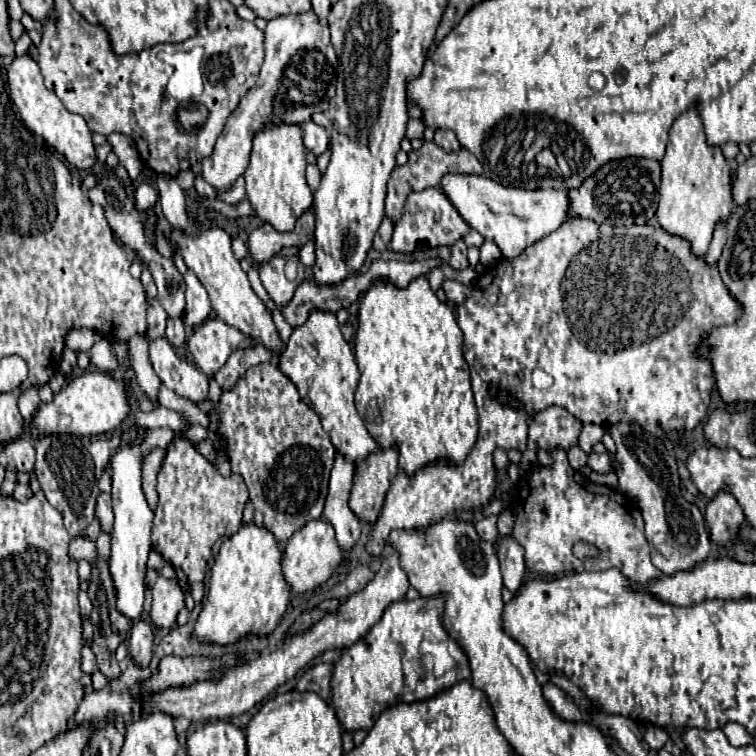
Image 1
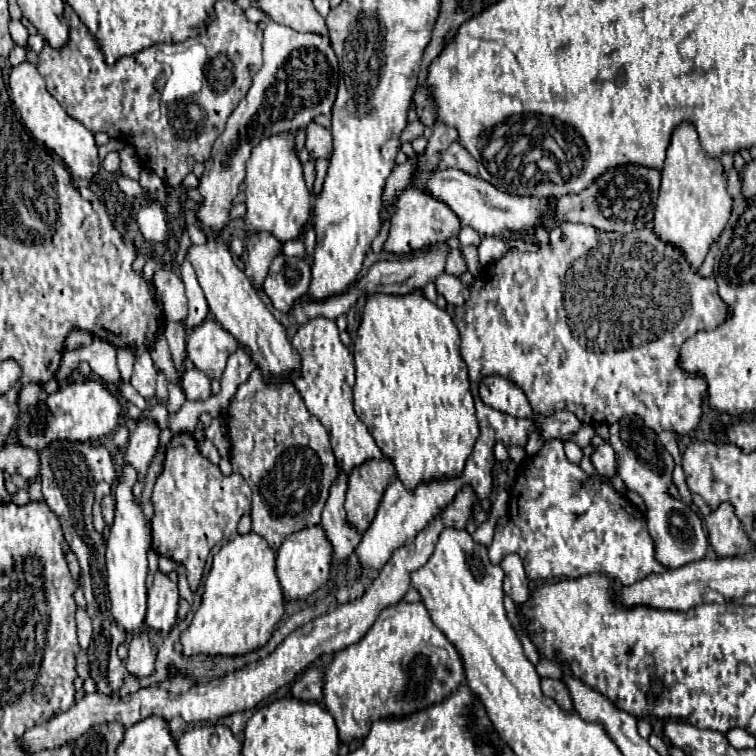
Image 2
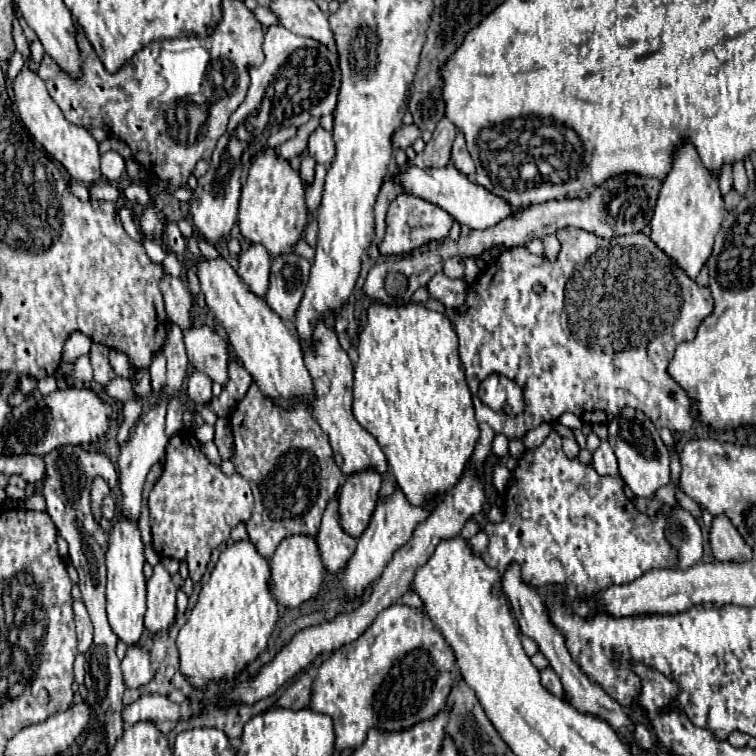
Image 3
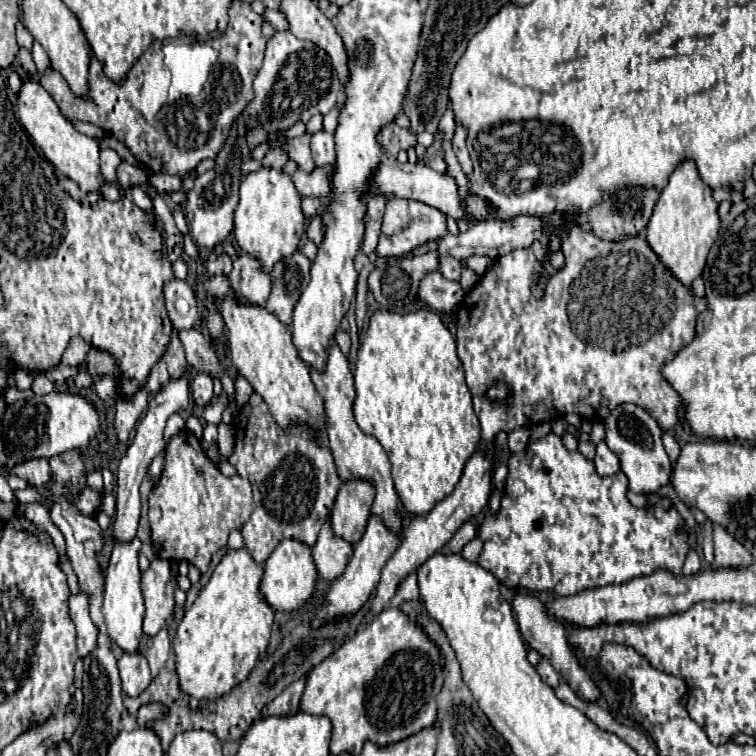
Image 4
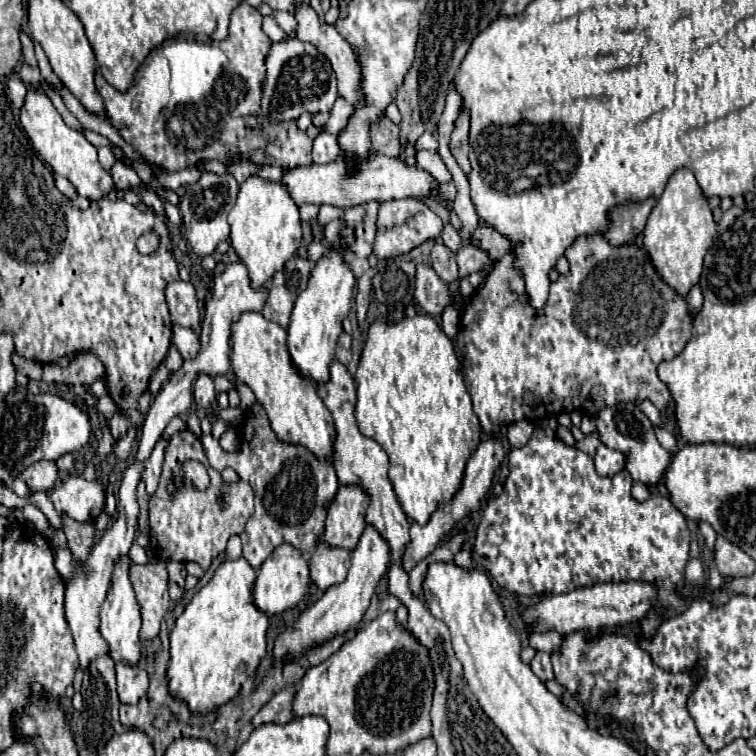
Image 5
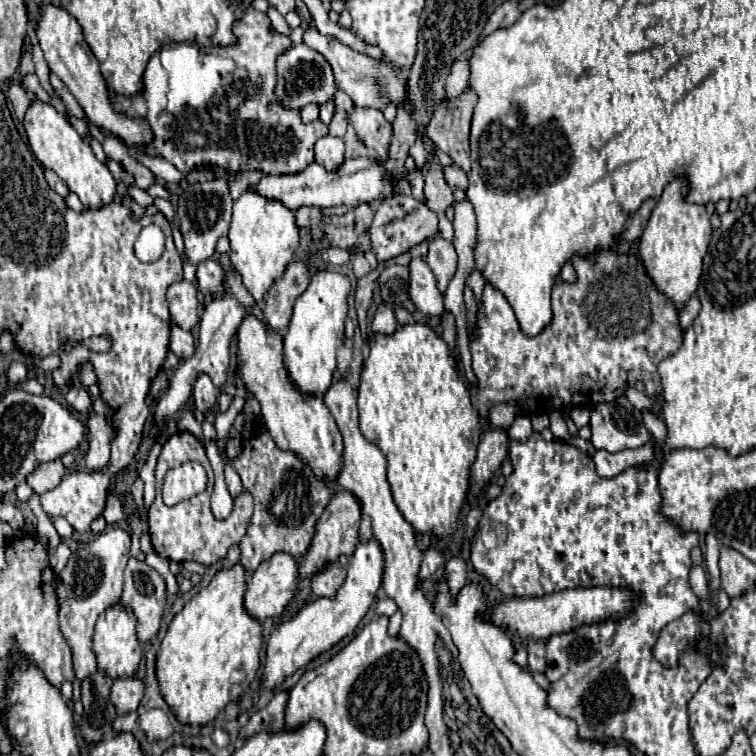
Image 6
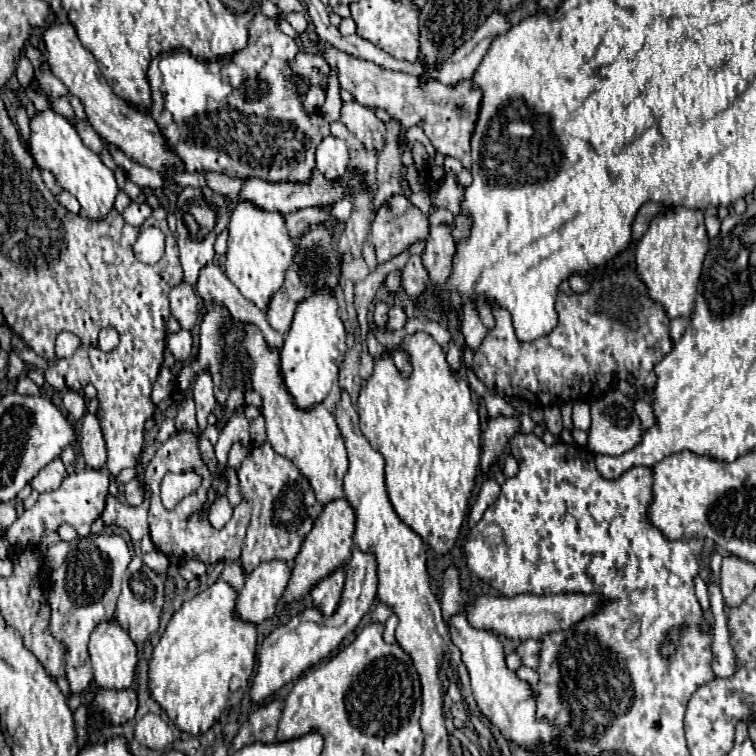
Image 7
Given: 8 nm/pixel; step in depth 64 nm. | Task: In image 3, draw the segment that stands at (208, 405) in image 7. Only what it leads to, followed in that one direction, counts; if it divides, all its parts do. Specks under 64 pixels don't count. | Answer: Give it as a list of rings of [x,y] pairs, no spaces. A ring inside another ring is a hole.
[[[192,372],[186,382],[186,394],[196,404],[208,404],[212,400],[212,380],[204,376],[202,372]]]

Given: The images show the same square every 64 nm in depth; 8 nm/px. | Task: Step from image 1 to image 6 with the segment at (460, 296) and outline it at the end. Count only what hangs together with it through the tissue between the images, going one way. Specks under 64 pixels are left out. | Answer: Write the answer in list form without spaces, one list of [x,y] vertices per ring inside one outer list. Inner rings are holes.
[[[412,258],[410,262],[410,300],[428,316],[440,316],[444,312],[444,298],[436,288],[432,270],[422,258]]]

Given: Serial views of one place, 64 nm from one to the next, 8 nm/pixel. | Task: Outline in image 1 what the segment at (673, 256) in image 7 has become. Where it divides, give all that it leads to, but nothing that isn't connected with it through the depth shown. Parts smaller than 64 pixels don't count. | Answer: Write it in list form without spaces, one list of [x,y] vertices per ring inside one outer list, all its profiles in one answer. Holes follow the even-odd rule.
[[[694,108],[684,112],[670,128],[670,140],[662,164],[660,200],[656,220],[662,230],[680,236],[690,244],[694,256],[704,256],[716,226],[730,218],[732,188],[730,166],[720,148],[712,148],[704,140],[704,130]]]

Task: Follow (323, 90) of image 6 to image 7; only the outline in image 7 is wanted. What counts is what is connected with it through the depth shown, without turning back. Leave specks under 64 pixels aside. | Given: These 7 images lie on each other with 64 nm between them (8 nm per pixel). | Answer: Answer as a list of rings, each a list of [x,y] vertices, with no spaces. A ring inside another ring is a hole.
[[[300,52],[300,56],[296,56],[296,60],[292,62],[292,72],[296,76],[296,86],[300,88],[300,92],[306,94],[310,84],[320,84],[322,88],[326,88],[326,76],[328,76],[328,62],[322,56],[316,54],[306,54]],[[300,76],[306,76],[308,82],[302,84]]]

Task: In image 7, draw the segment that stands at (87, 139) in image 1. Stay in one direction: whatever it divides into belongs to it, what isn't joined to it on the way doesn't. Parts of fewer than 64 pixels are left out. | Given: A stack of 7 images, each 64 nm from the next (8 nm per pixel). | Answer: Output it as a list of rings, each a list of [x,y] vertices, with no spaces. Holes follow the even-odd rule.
[[[54,110],[36,114],[30,120],[30,130],[32,130],[32,136],[30,136],[29,150],[38,168],[50,170],[56,176],[58,184],[80,202],[88,218],[92,220],[106,218],[108,212],[114,208],[114,200],[120,192],[114,172],[100,162],[98,154],[94,154],[88,146],[84,146],[76,128]]]

